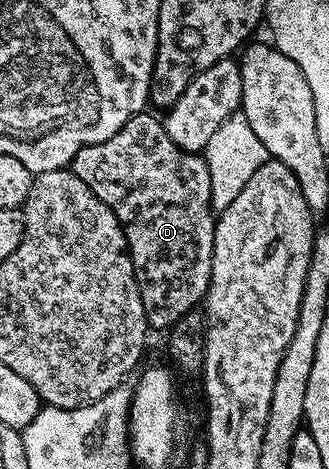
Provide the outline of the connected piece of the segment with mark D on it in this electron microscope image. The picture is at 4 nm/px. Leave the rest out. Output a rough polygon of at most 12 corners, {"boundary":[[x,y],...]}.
{"boundary":[[151,113],[72,170],[116,213],[146,322],[205,300],[216,212],[201,154]]}

